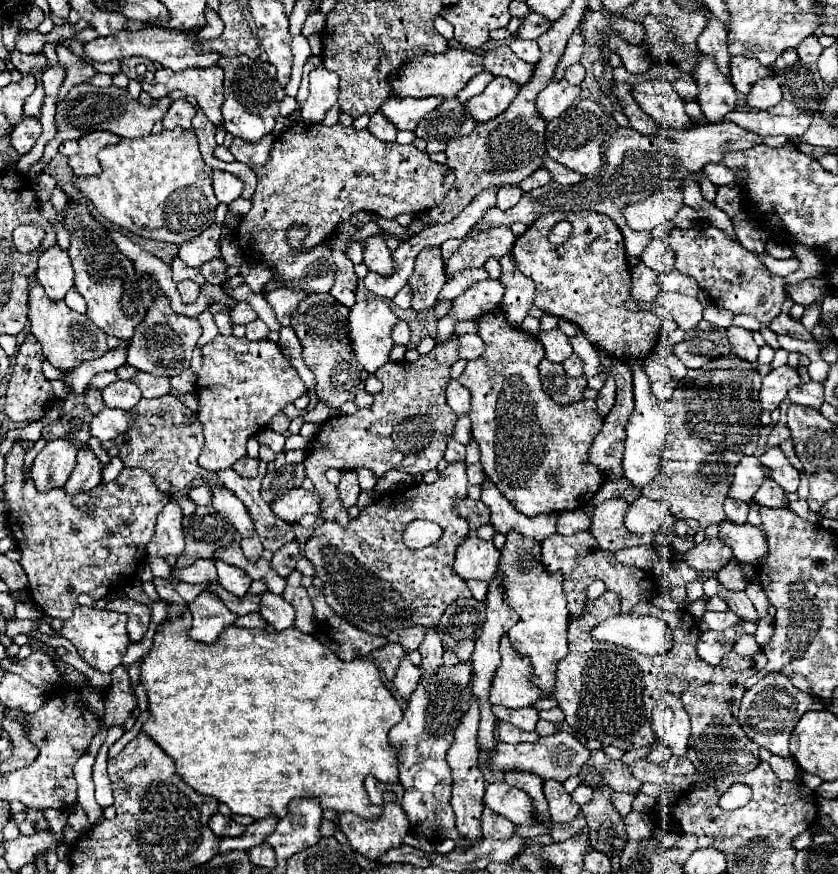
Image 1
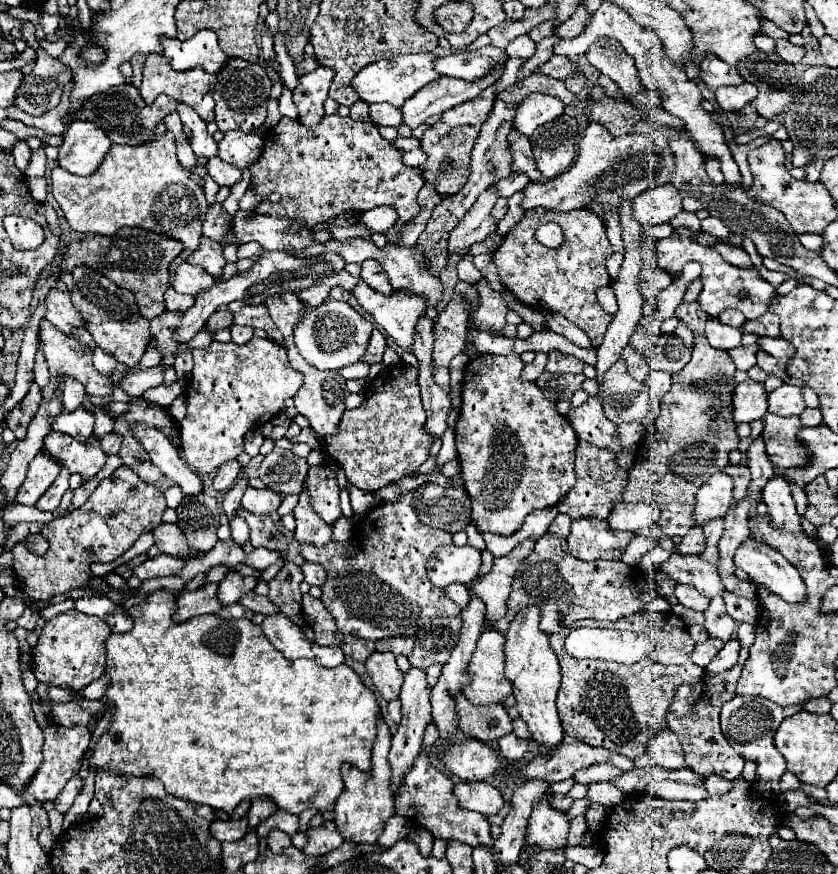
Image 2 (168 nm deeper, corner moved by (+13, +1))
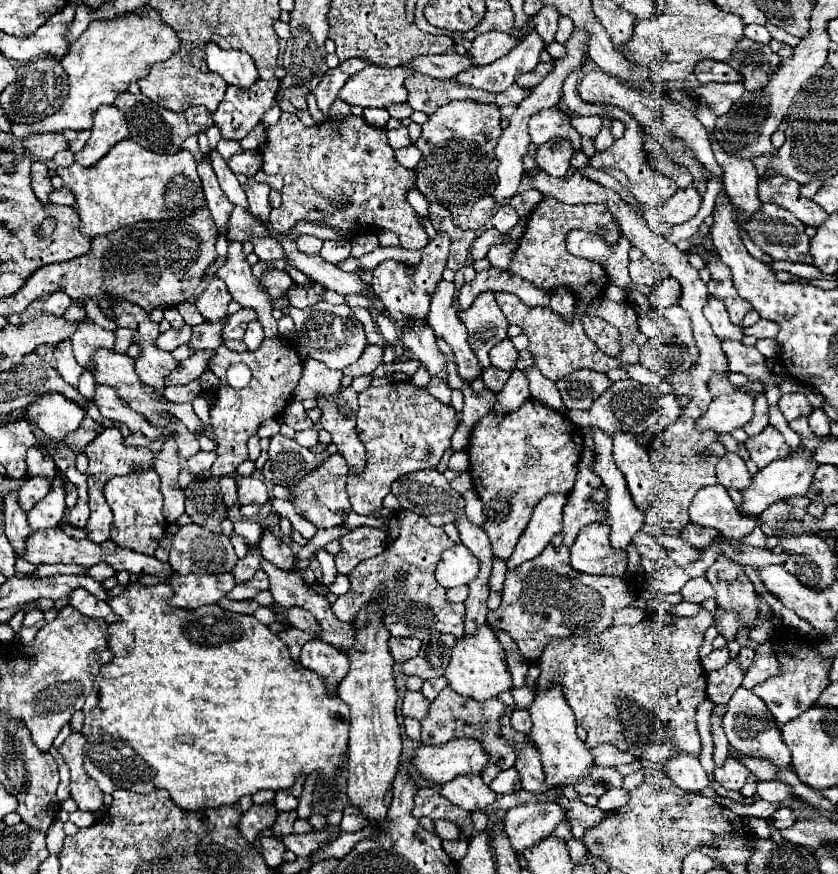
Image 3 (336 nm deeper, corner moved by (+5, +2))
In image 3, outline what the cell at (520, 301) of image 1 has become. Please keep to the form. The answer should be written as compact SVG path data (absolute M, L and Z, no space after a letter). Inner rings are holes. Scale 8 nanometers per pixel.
M492 291L480 293L470 309L460 311L458 317L468 329L468 343L482 369L490 367L490 349L506 339L508 319L500 313Z

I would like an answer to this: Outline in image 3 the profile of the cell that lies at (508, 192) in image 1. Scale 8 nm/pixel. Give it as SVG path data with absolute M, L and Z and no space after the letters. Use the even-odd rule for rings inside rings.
M502 205L492 217L492 227L498 229L500 233L510 231L516 223L518 223L518 215L516 215L516 211L510 205Z

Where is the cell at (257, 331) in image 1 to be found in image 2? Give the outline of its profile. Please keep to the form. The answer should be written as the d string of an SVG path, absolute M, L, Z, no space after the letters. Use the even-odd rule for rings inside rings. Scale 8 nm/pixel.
M232 326L230 330L232 330L232 342L236 342L236 344L246 344L254 336L254 330L248 326Z

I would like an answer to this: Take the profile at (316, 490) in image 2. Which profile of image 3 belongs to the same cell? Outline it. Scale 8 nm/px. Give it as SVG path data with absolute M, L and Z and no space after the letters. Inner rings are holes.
M338 453L328 455L316 471L308 473L296 487L290 487L292 495L296 497L294 499L296 511L308 521L312 521L316 527L336 527L344 523L344 519L350 513L350 501L346 495L346 475L348 475L346 461L342 461Z

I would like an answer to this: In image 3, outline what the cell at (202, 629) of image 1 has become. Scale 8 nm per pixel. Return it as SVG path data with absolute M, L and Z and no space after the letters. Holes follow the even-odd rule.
M232 573L222 575L178 575L170 577L170 585L174 589L172 605L180 609L198 609L202 605L216 605L236 583Z

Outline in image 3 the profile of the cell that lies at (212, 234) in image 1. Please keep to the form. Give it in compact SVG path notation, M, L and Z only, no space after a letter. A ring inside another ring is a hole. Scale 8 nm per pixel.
M228 243L228 257L218 267L216 275L228 285L228 291L242 307L252 307L258 313L266 337L278 337L278 323L272 317L272 299L260 281L252 275L240 243Z

